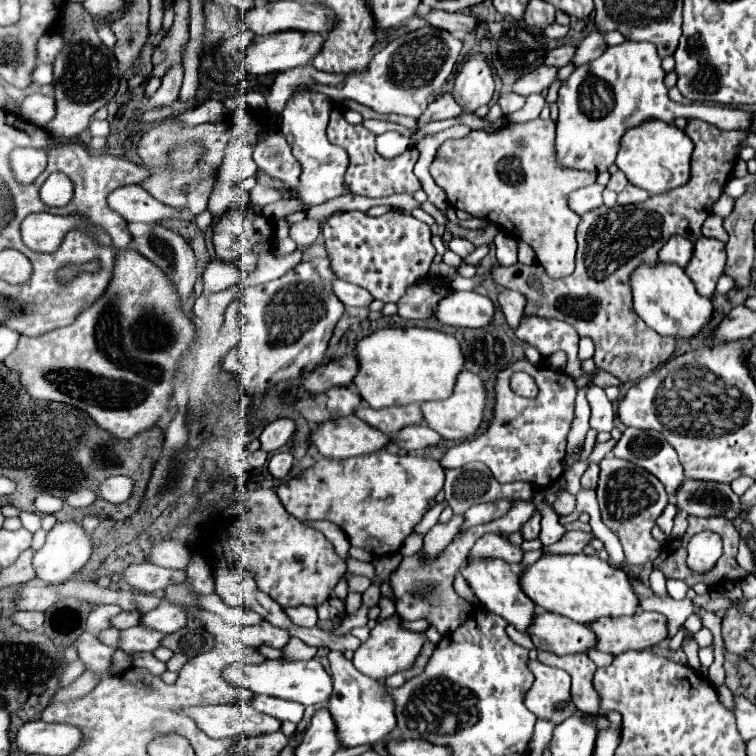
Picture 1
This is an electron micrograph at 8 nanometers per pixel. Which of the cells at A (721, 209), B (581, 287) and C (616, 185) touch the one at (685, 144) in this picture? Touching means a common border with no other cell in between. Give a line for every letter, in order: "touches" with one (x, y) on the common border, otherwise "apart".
A: apart
B: touches (689, 169)
C: touches (624, 175)

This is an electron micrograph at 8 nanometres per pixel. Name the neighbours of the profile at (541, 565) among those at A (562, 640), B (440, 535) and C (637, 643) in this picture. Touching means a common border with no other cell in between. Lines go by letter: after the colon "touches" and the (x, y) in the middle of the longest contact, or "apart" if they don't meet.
A: touches (563, 616)
B: apart
C: touches (610, 616)

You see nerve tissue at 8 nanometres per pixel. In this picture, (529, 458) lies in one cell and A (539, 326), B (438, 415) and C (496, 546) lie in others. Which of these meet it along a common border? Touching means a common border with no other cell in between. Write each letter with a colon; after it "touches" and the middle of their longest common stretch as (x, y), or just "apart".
A: touches (569, 375)
B: touches (464, 439)
C: apart

